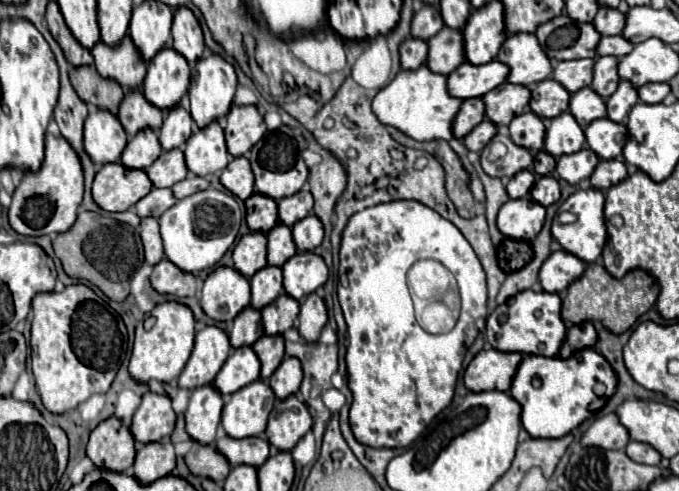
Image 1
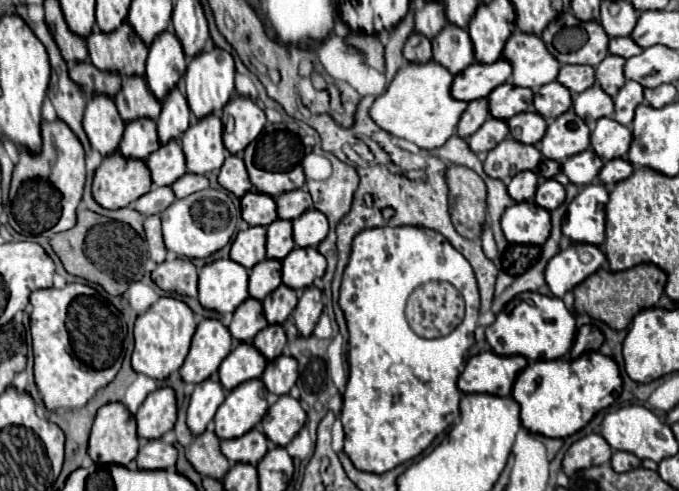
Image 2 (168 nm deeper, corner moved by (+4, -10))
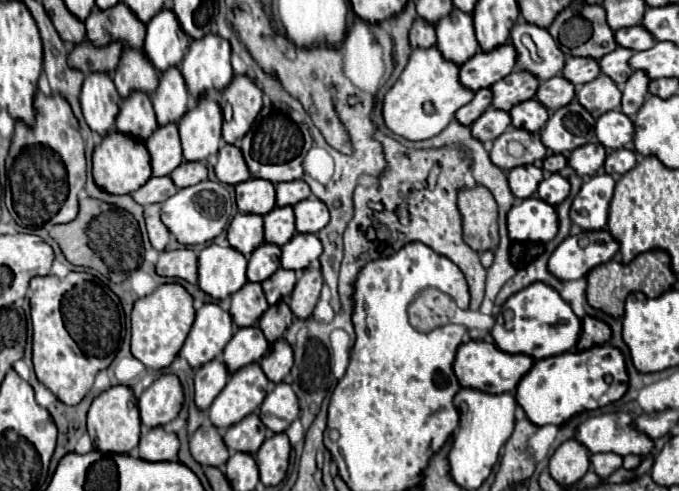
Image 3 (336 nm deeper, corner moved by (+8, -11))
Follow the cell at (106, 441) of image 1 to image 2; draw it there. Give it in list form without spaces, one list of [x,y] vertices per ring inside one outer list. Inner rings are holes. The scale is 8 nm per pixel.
[[[107,404],[97,412],[89,438],[89,456],[95,464],[129,466],[137,456],[135,418],[123,404]]]

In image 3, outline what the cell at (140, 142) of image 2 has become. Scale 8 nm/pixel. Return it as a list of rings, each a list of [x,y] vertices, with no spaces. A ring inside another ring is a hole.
[[[133,91],[131,95],[127,95],[121,101],[115,123],[117,123],[117,131],[147,141],[151,131],[155,131],[157,127],[151,97],[145,91]]]

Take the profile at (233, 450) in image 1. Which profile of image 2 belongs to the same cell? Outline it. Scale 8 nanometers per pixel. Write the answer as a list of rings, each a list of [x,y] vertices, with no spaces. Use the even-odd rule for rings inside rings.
[[[251,430],[243,434],[243,438],[235,440],[221,440],[223,456],[233,464],[253,464],[257,466],[259,460],[267,454],[267,438],[259,430]]]

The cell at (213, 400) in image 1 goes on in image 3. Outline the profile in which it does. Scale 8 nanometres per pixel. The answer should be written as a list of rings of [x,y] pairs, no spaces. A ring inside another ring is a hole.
[[[211,359],[195,373],[195,403],[199,409],[207,409],[221,393],[229,379],[229,369],[221,359]]]

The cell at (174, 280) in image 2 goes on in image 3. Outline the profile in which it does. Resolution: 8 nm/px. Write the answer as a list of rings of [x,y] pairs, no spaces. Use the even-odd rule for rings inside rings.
[[[189,247],[163,251],[157,261],[157,273],[163,277],[181,277],[189,283],[197,283],[197,255]]]

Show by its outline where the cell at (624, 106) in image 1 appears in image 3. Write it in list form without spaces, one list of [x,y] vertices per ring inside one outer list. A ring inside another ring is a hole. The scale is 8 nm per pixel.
[[[635,71],[625,87],[623,87],[623,99],[621,99],[621,111],[629,117],[635,117],[635,113],[639,111],[639,107],[645,101],[647,95],[647,87],[649,87],[649,75],[645,71]]]

